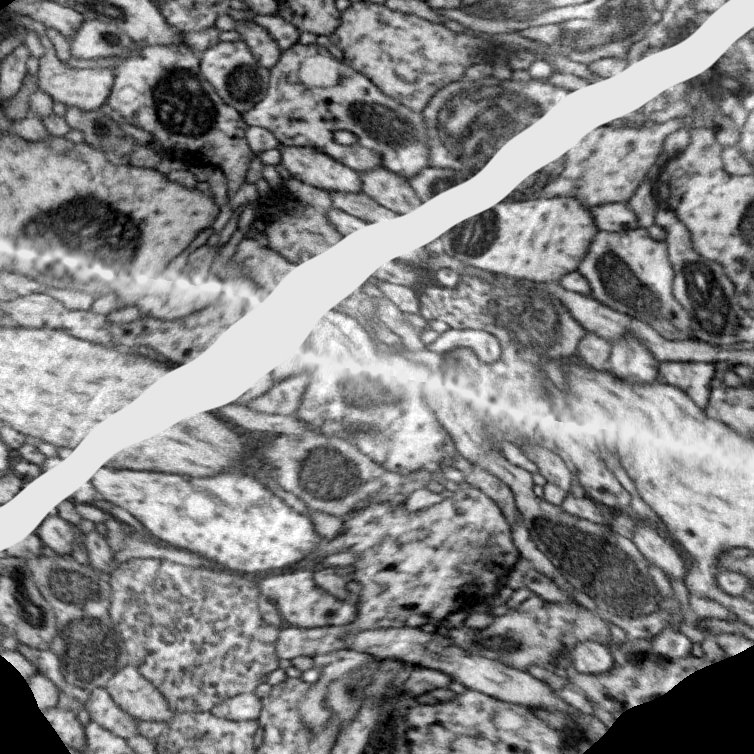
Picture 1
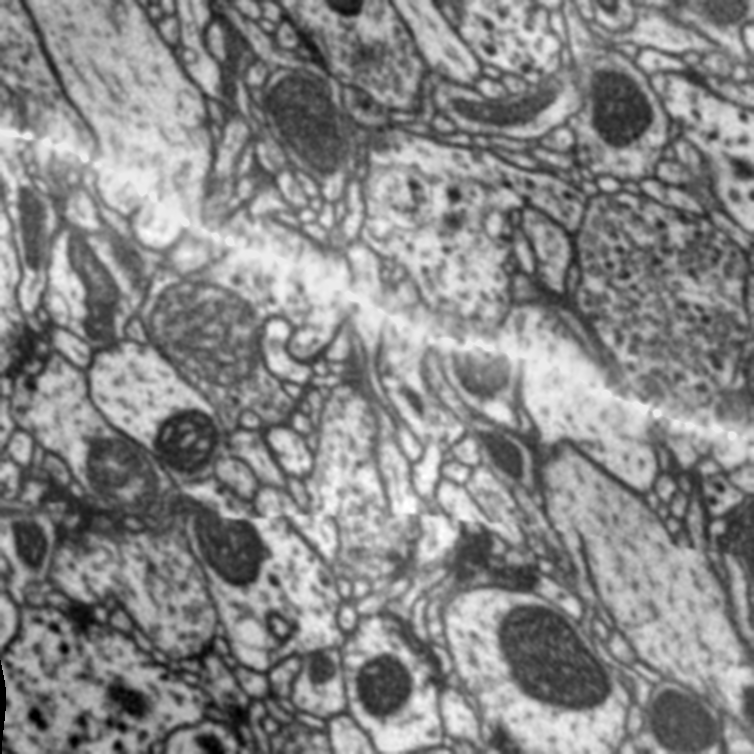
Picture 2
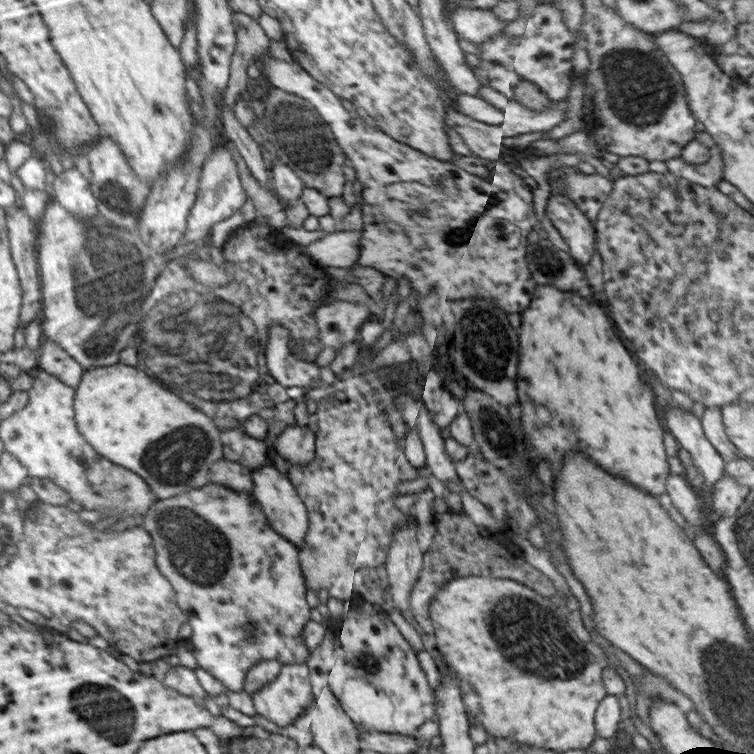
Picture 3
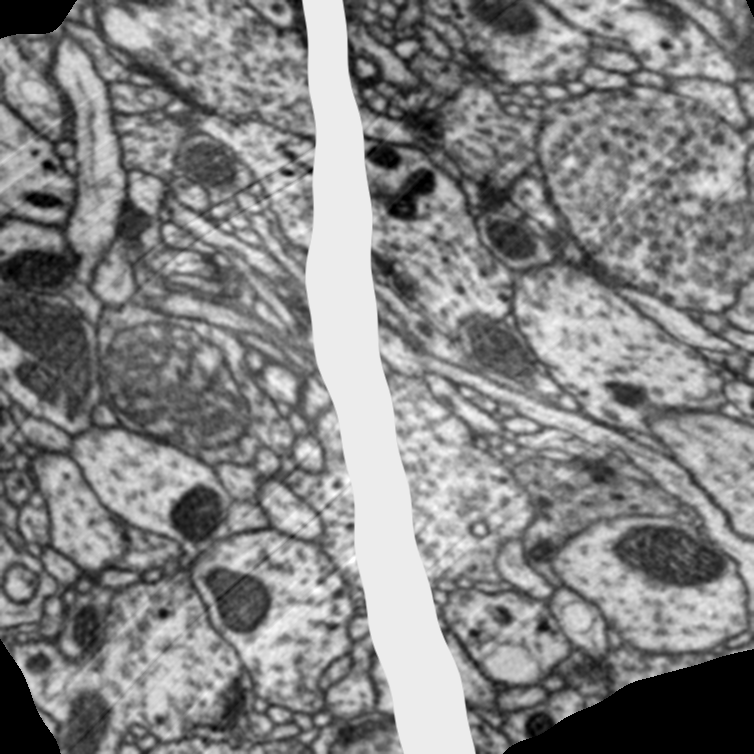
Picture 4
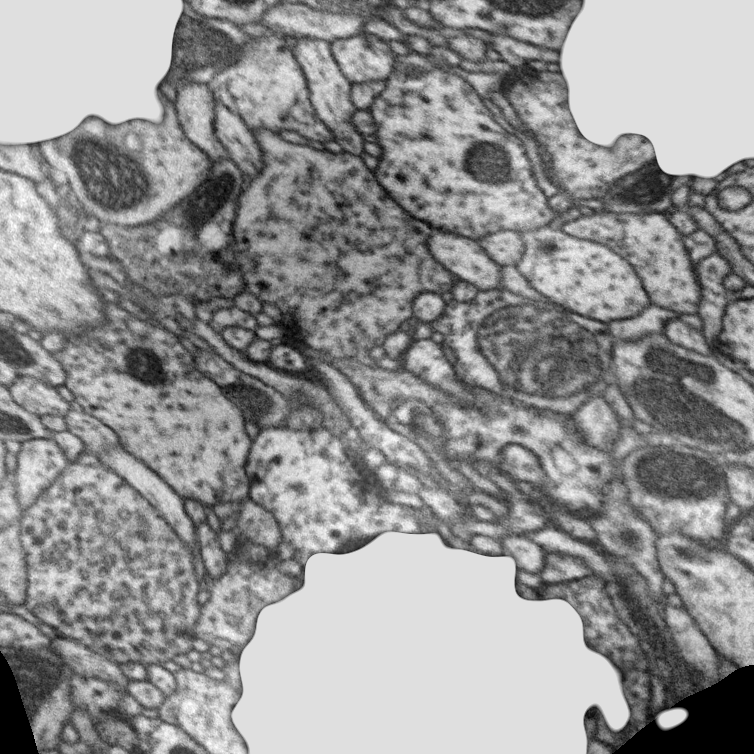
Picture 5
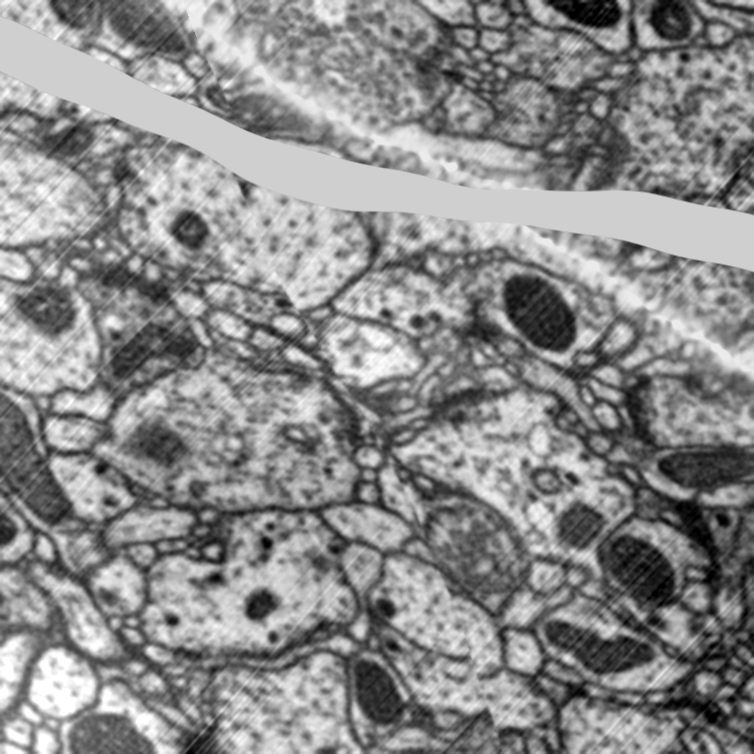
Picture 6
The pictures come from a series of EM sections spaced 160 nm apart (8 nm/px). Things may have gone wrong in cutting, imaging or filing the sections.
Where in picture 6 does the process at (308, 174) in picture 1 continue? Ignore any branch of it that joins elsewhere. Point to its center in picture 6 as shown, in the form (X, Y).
(375, 524)

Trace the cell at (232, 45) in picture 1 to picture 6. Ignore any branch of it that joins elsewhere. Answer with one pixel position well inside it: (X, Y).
(117, 587)

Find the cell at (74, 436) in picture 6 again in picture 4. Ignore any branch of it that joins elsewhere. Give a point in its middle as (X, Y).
(512, 563)

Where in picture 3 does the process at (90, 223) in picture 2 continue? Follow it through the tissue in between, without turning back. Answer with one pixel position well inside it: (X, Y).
(73, 192)

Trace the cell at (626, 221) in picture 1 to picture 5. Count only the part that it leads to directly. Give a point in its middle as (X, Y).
(677, 332)

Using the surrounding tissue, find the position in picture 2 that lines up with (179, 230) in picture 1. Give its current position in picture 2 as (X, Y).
(468, 597)

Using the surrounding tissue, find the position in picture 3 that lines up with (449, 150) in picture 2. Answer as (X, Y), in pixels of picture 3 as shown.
(459, 168)

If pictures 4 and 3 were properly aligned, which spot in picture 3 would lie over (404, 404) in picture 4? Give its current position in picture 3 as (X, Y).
(358, 410)

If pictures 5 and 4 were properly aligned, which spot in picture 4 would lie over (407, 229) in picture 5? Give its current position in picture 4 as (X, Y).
(320, 529)

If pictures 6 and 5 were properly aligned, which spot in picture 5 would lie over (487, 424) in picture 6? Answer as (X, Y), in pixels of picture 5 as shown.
(444, 439)

